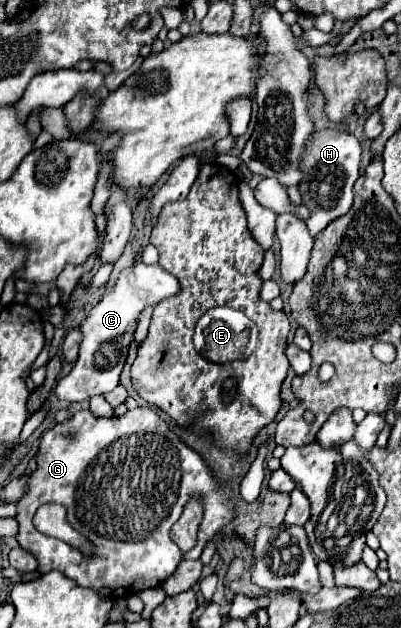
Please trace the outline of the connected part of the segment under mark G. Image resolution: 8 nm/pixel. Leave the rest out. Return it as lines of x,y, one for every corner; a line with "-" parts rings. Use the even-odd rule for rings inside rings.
137,407
127,411
123,417
95,417
91,411
77,411
71,419
49,429
41,439
37,469
33,477
29,477
23,497
17,501
17,541
25,551
33,553
39,559
39,573
57,569
77,585
95,589
101,597
123,599
145,589
159,587
167,577
175,573
181,559
199,559
207,541
211,541
215,533
235,517
235,511
227,503
229,493
231,489
221,485
213,477
199,453
187,447
173,433
157,411
149,407
-
191,497
197,497
201,501
203,519
199,525
197,545
191,551
181,553
181,549
171,541
169,529
181,517
-
45,503
59,503
67,509
67,521
71,523
71,527
85,535
85,539
89,539
93,545
93,563
83,563
83,553
69,543
43,535
35,529
33,515

